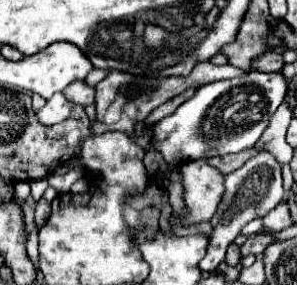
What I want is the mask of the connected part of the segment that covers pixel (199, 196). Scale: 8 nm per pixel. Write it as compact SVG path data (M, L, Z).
M194 160L182 164L182 184L188 208L186 224L210 220L224 194L224 176L216 168L208 166L206 160Z

